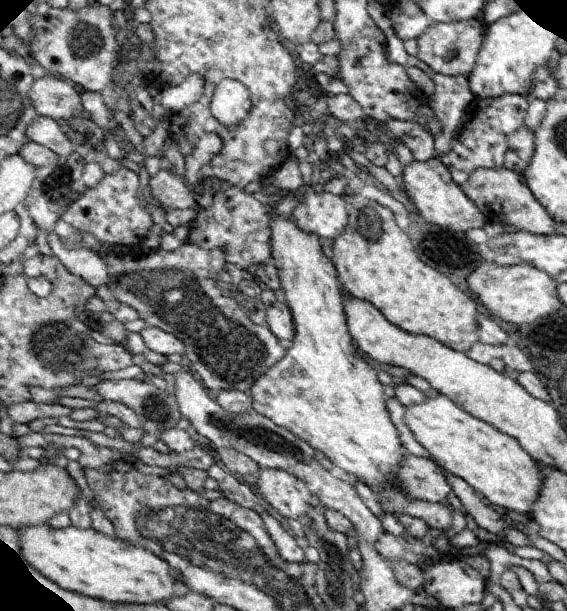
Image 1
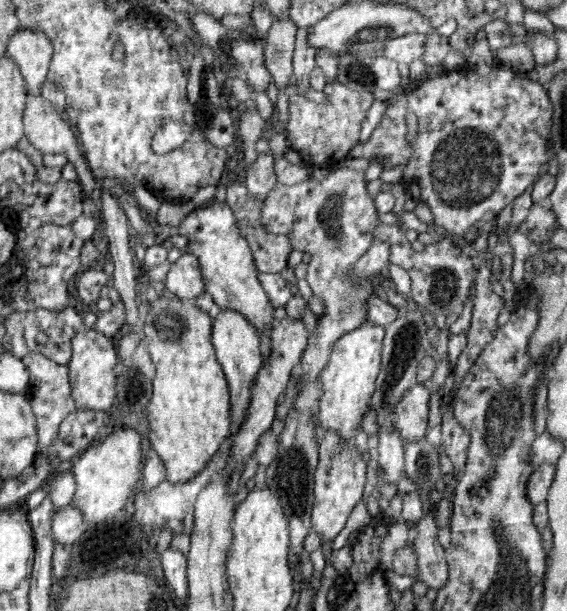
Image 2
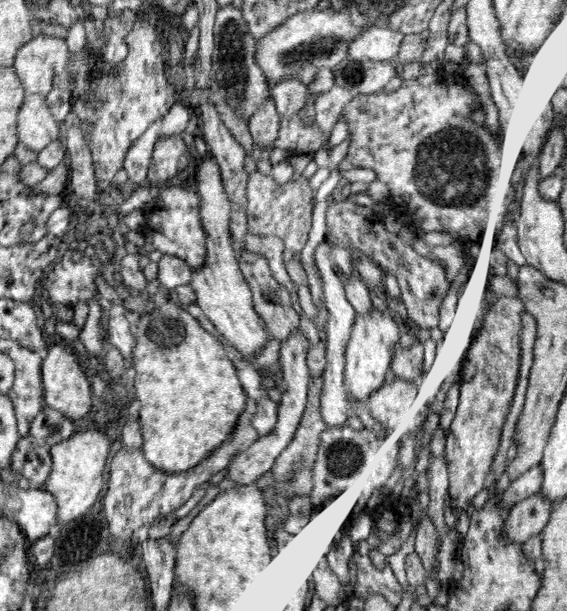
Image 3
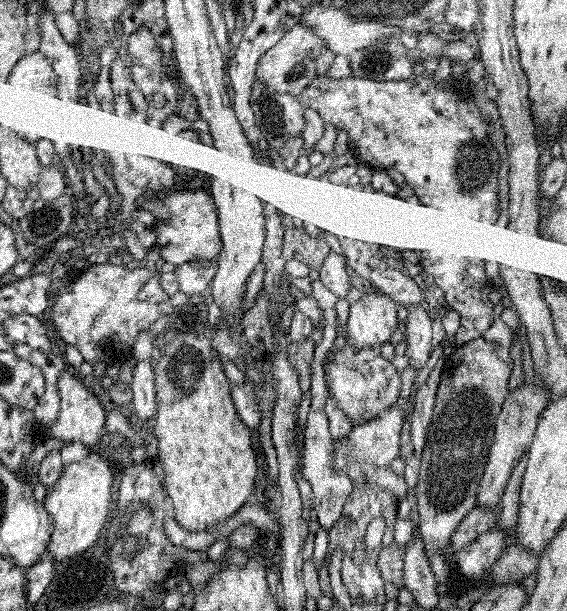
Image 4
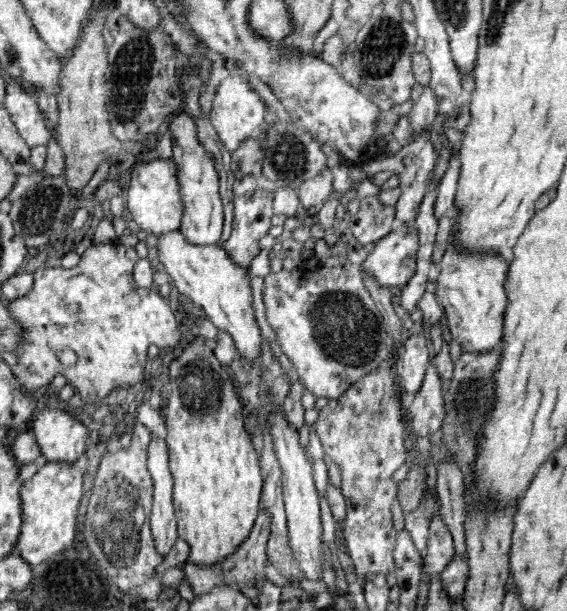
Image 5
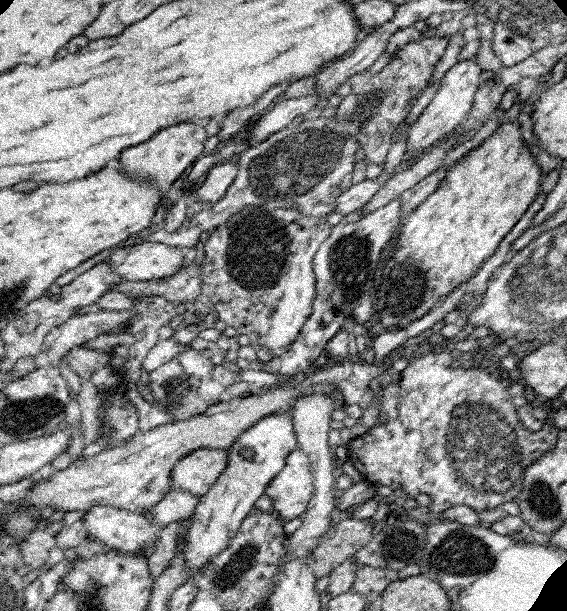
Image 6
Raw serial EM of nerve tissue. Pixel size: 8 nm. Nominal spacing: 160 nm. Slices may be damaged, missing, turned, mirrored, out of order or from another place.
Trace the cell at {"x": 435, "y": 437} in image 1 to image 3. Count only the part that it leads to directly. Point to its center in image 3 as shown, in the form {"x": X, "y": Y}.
{"x": 219, "y": 556}

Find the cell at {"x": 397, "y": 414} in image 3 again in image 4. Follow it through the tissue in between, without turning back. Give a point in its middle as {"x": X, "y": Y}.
{"x": 362, "y": 383}

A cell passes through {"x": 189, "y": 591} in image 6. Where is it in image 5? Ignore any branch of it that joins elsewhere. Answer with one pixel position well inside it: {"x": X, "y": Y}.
{"x": 136, "y": 5}

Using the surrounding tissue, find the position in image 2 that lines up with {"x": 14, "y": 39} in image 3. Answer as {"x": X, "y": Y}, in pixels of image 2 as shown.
{"x": 3, "y": 47}

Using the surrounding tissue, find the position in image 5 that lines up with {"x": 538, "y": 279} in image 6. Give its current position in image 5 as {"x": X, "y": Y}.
{"x": 125, "y": 507}

